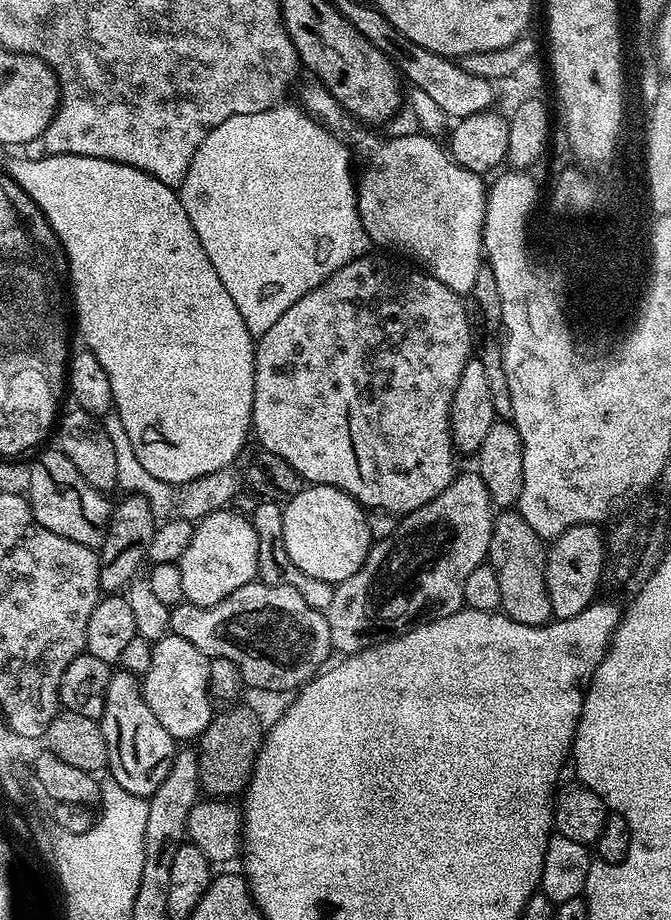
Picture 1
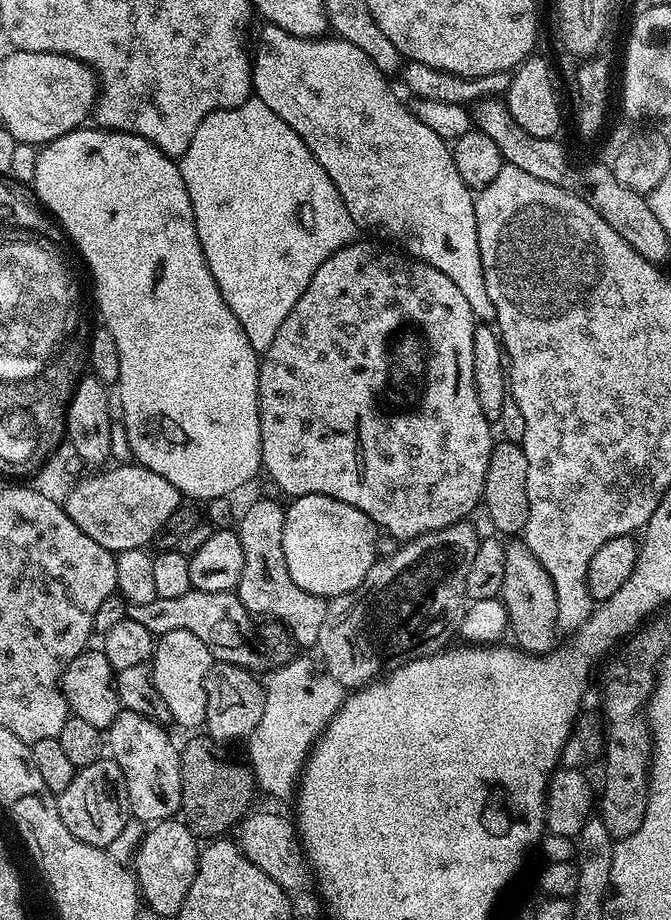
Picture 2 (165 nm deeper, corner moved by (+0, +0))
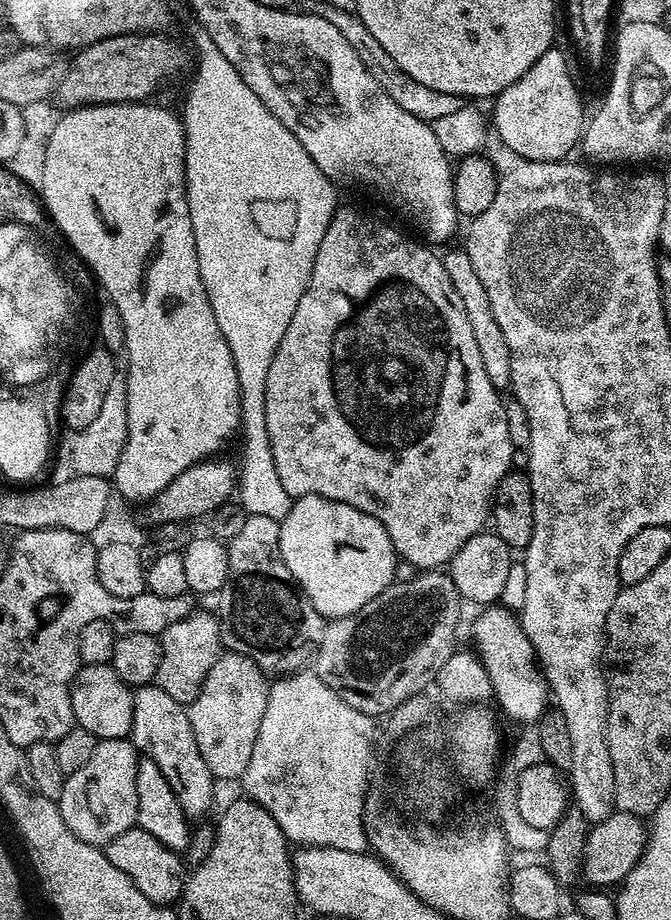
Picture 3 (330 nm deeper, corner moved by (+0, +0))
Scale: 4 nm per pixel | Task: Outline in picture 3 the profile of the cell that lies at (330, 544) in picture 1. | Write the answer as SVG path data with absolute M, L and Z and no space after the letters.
M321 496L299 497L293 503L290 514L286 514L286 518L280 521L280 549L290 574L308 601L325 618L349 616L362 610L370 598L378 598L378 594L382 594L382 590L389 588L397 579L398 557L390 542L390 534L386 534L382 522L337 500L327 500Z

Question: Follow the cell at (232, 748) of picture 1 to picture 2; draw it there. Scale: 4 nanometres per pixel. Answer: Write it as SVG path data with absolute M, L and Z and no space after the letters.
M207 734L188 740L180 748L180 773L182 774L182 802L180 812L197 838L220 838L237 827L249 815L248 803L252 791L257 791L252 769L247 763L239 764L228 756L223 743Z

